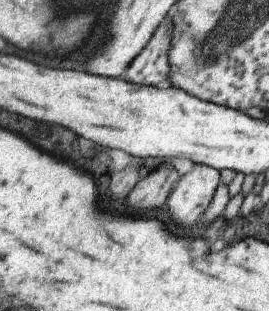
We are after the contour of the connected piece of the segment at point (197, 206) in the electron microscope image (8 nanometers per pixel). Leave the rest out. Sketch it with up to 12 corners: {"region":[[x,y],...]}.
{"region":[[204,164],[182,175],[168,196],[174,224],[204,215],[220,172]]}

